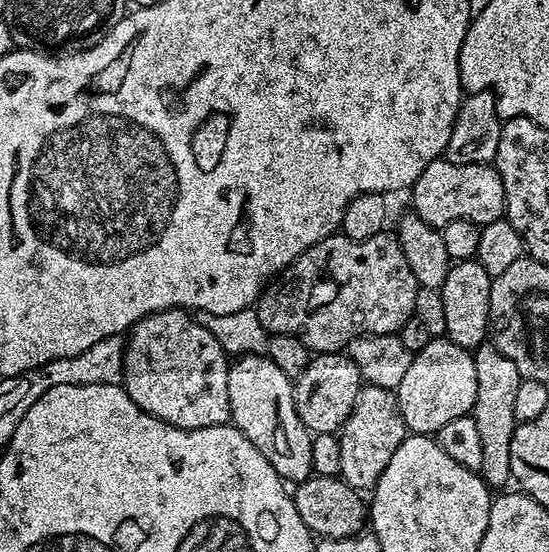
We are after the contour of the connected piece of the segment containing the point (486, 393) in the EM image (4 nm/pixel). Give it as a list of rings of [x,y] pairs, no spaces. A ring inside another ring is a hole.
[[[483,344],[473,351],[476,364],[476,404],[472,417],[476,420],[476,428],[484,451],[484,464],[481,476],[487,486],[497,488],[511,481],[510,461],[512,460],[512,436],[516,425],[515,401],[516,392],[520,388],[523,376],[492,344]]]

